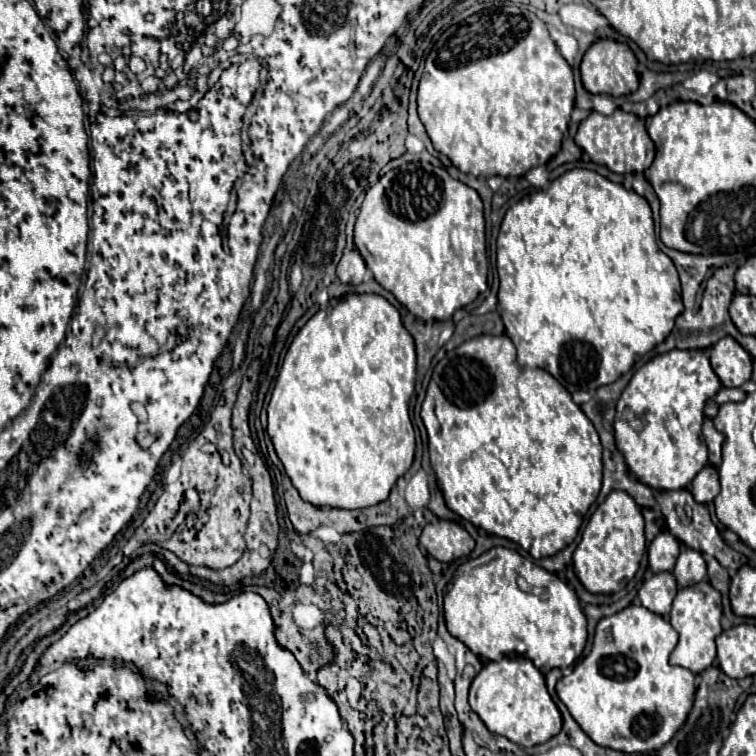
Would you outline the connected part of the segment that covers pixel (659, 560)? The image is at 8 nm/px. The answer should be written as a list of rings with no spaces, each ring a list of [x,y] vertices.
[[[660,532],[648,546],[648,562],[652,572],[672,570],[678,554],[680,554],[680,542],[672,534]]]

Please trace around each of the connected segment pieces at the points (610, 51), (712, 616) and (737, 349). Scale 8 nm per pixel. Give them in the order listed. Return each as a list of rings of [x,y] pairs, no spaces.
[[[598,40],[594,42],[588,52],[584,54],[584,60],[580,64],[582,72],[582,84],[590,94],[610,94],[610,96],[626,96],[638,90],[638,74],[636,74],[636,56],[628,48],[628,44],[616,42],[616,40]]]
[[[694,584],[688,588],[680,588],[678,596],[674,598],[672,612],[670,612],[670,624],[678,632],[680,640],[670,656],[670,664],[682,666],[692,670],[694,674],[700,674],[702,670],[710,668],[716,660],[716,644],[714,638],[722,632],[722,598],[718,590],[714,590],[710,584]]]
[[[732,338],[718,340],[710,350],[710,364],[724,386],[742,386],[752,376],[752,356]]]

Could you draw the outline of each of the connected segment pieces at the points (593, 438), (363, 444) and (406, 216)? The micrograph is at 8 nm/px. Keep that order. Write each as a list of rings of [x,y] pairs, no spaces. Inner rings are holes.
[[[480,335],[460,344],[456,350],[448,352],[446,358],[442,362],[438,362],[438,366],[434,368],[434,374],[432,374],[428,390],[426,390],[426,398],[420,408],[420,416],[424,420],[424,426],[428,438],[430,438],[428,440],[430,463],[432,470],[436,472],[436,480],[444,494],[446,506],[452,512],[460,514],[464,520],[472,522],[474,526],[486,530],[488,534],[516,542],[526,552],[532,552],[532,558],[538,560],[538,558],[554,556],[556,552],[564,550],[576,538],[582,518],[586,516],[588,508],[596,500],[600,486],[602,486],[602,444],[600,444],[594,424],[586,418],[586,414],[580,410],[580,406],[572,400],[570,392],[554,376],[546,374],[546,370],[542,370],[542,368],[520,368],[514,357],[516,352],[512,341],[506,335]]]
[[[346,294],[340,296],[338,300],[330,300],[326,308],[318,310],[296,334],[296,338],[292,340],[280,374],[276,378],[274,390],[272,390],[272,398],[268,404],[268,434],[270,440],[276,448],[276,454],[280,458],[280,462],[284,464],[286,474],[290,476],[294,488],[300,492],[300,496],[314,504],[314,506],[332,506],[332,508],[366,508],[366,506],[374,506],[382,500],[388,498],[390,488],[396,484],[396,480],[412,466],[414,460],[414,428],[408,416],[408,402],[410,396],[414,392],[414,384],[416,384],[416,352],[414,352],[414,340],[410,336],[410,332],[404,328],[402,320],[400,320],[400,312],[382,296],[378,294]]]
[[[404,154],[400,156],[402,158],[402,166],[398,168],[392,168],[388,170],[384,176],[380,176],[380,180],[366,192],[366,198],[360,206],[360,216],[356,218],[356,230],[354,230],[354,242],[356,242],[356,248],[360,250],[366,266],[372,270],[376,282],[386,288],[388,292],[392,292],[396,296],[396,300],[400,304],[404,304],[416,318],[420,320],[446,320],[450,318],[458,308],[474,302],[478,298],[480,292],[486,290],[488,285],[488,258],[486,253],[486,238],[485,238],[485,220],[484,214],[482,214],[482,200],[478,196],[478,192],[470,186],[466,186],[464,182],[460,180],[454,180],[446,168],[442,166],[434,166],[430,162],[424,162],[424,160],[414,160],[412,154]]]

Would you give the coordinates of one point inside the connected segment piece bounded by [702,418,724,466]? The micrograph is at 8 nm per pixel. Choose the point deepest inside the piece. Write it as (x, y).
(713, 438)

